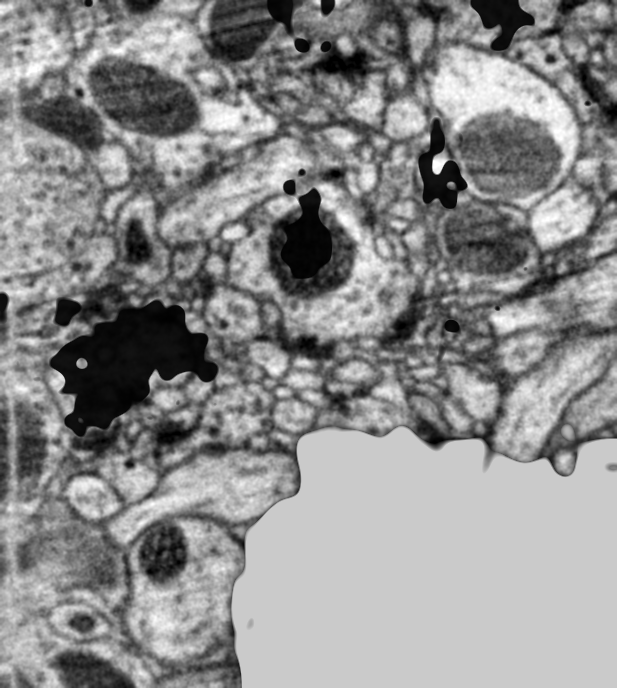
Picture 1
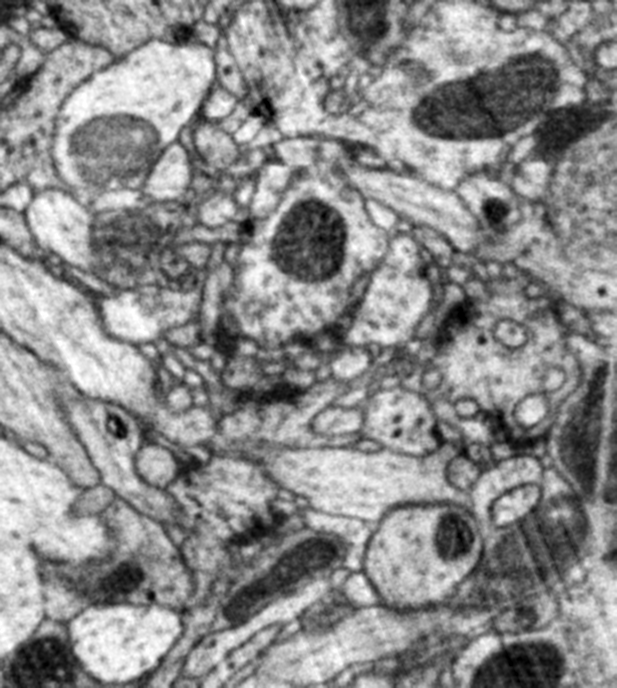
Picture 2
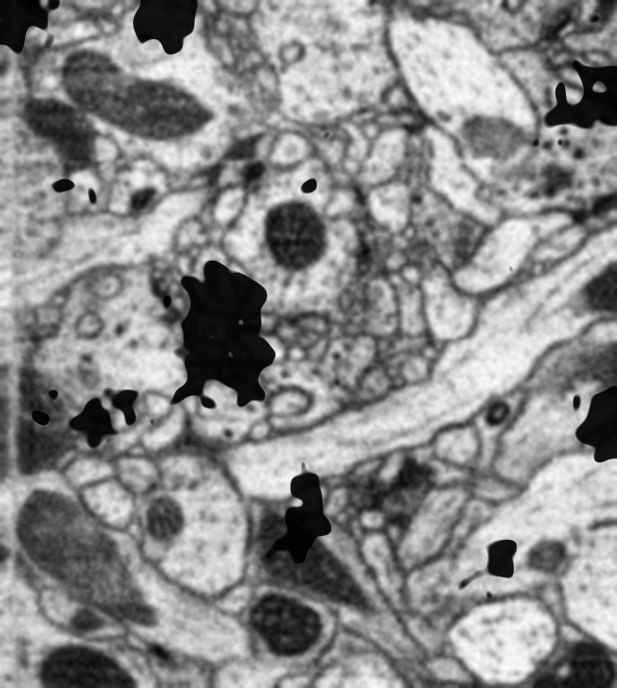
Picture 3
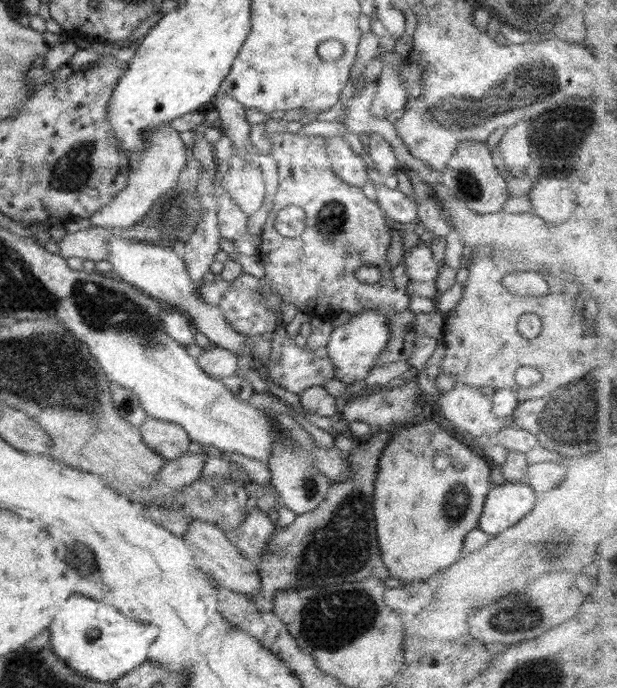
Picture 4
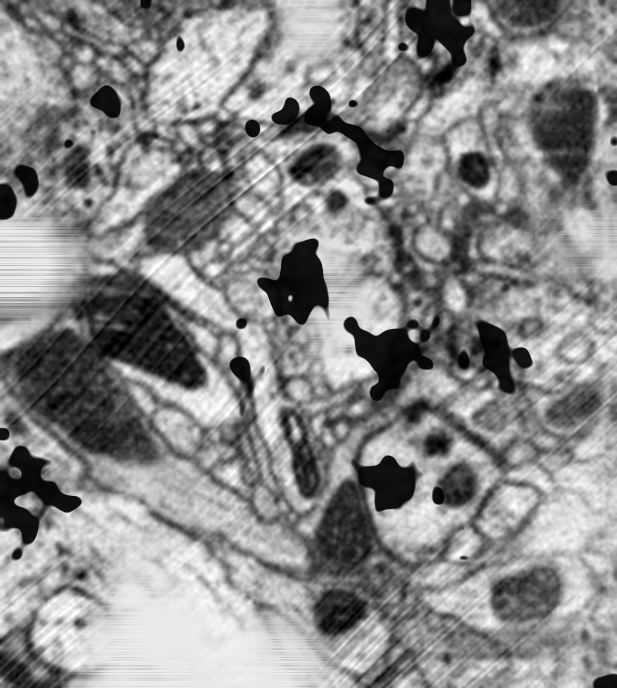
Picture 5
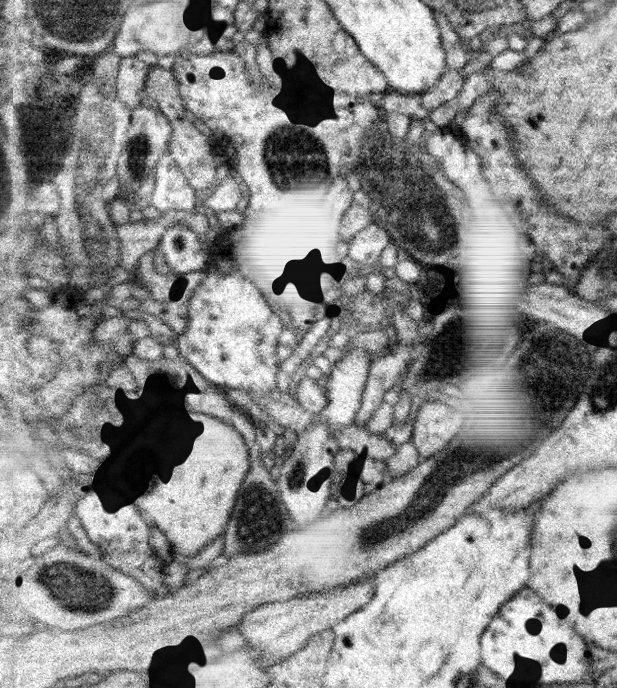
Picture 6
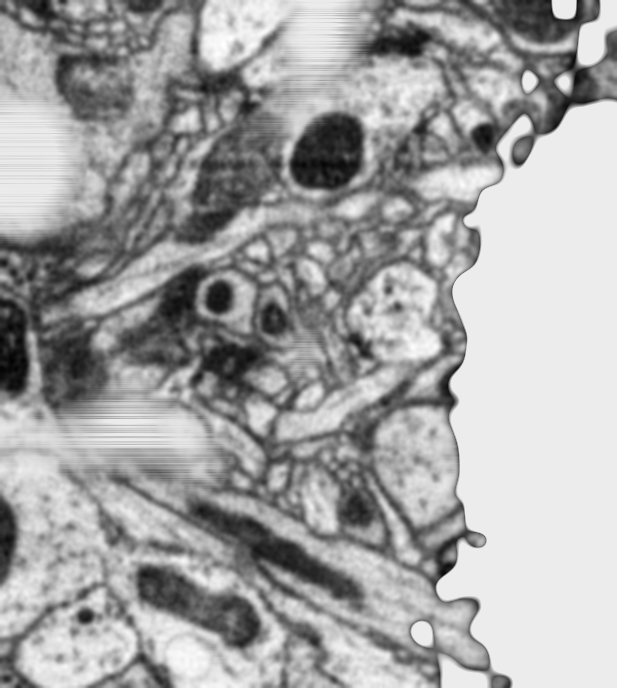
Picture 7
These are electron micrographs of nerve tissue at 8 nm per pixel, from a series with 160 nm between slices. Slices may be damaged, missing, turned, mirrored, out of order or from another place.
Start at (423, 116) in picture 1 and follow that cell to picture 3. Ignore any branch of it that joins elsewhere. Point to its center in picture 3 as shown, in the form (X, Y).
(391, 148)

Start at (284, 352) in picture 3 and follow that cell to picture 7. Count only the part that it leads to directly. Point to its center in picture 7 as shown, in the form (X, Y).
(389, 317)

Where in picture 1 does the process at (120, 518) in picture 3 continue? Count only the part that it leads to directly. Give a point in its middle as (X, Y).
(96, 500)

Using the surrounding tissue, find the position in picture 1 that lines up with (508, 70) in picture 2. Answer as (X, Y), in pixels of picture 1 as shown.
(119, 68)

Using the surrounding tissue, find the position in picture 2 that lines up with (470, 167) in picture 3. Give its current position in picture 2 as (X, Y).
(140, 169)

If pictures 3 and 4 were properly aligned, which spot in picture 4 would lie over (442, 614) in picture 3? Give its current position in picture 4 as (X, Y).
(174, 614)

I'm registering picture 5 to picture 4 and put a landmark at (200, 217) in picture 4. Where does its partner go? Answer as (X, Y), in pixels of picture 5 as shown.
(197, 218)

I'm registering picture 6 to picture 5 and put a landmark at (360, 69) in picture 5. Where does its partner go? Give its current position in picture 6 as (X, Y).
(261, 58)

